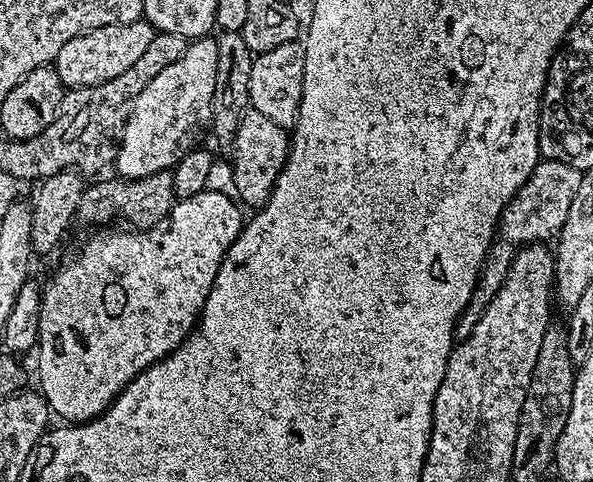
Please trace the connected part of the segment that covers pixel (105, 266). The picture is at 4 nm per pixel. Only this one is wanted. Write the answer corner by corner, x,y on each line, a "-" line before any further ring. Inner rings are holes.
207,188
190,198
175,201
174,206
167,215
147,230
136,230
133,228
122,228
126,230
114,230
111,234
98,232
95,238
90,238
78,250
75,258
70,258
62,267
58,274
51,276
42,286
42,303
40,304
40,320
38,321
38,344
36,355
38,354
38,378
42,381
40,392
46,398
51,411
55,415
62,417
61,421
66,424
81,424
90,422
93,418
98,418
109,408
114,397
129,384
140,372
144,372
152,364
156,364
160,359
170,355
171,350
178,347
190,331
198,325
198,316
201,314
204,304
208,300
208,292
212,292
212,284
216,280
216,272
226,255
227,246
234,243
234,238
240,236
244,225
243,207
236,204
233,197
225,198
218,190

